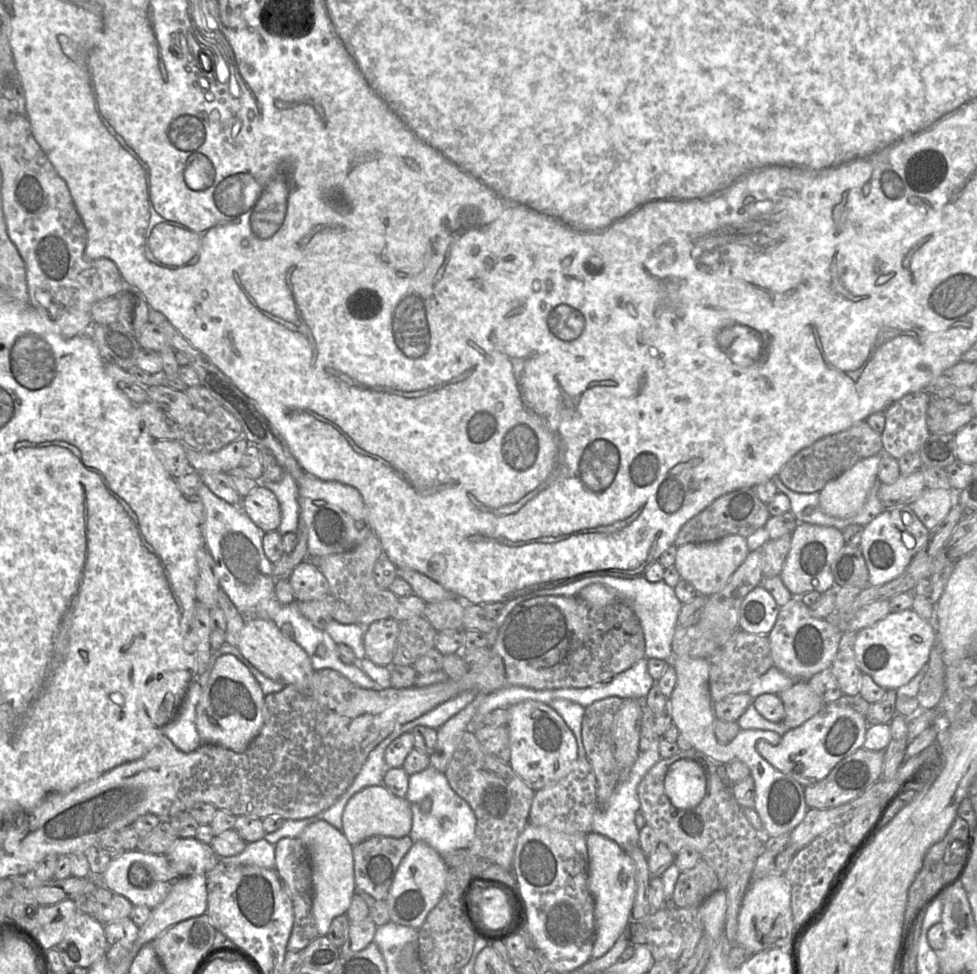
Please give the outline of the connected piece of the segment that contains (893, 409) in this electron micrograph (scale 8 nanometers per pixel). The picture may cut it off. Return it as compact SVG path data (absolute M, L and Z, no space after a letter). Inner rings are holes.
M920 390L906 394L886 408L885 427L881 433L883 453L898 459L908 452L919 452L922 444L930 435L926 422L929 404L929 394L925 390Z

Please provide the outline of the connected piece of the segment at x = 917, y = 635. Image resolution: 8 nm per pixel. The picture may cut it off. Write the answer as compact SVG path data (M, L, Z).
M913 609L890 612L873 626L860 630L853 646L856 661L864 674L886 690L897 690L907 684L928 663L936 640L932 623Z

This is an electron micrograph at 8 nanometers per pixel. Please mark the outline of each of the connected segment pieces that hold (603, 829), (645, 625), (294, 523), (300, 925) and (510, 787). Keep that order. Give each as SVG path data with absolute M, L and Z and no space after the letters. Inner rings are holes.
M658 739L653 740L650 744L650 747L645 752L640 752L638 759L634 763L633 767L631 768L629 777L623 781L619 782L615 787L613 793L609 797L608 801L604 806L600 806L598 808L598 801L597 801L597 811L595 813L593 823L592 823L592 832L602 834L607 838L616 842L624 851L629 850L632 847L638 846L639 841L639 832L640 830L637 828L635 824L635 815L640 808L640 802L637 794L637 788L643 777L646 773L661 759L659 754L659 741Z
M596 576L584 579L577 579L565 586L559 586L551 589L542 589L534 591L524 596L514 598L505 603L501 614L496 618L494 628L489 632L489 645L493 644L499 629L503 622L507 621L510 613L519 604L527 601L534 595L564 595L578 597L579 592L590 584L601 584L613 591L620 601L625 602L634 611L638 617L644 633L645 639L645 658L658 658L669 662L673 658L672 640L677 630L677 618L683 603L677 598L674 588L666 584L663 580L660 582L649 582L644 576L640 577L608 577Z
M284 471L278 481L259 481L259 486L271 490L277 497L281 508L281 522L276 530L282 536L296 533L299 524L300 506L298 484L288 472Z
M282 838L275 845L275 869L283 881L293 904L293 928L287 951L304 950L318 935L312 912L312 871L307 848L296 838Z
M465 731L445 771L452 789L471 806L477 819L475 837L468 846L471 855L484 857L505 869L512 868L517 837L528 824L528 816L535 791L523 781L508 762L487 752L473 731Z

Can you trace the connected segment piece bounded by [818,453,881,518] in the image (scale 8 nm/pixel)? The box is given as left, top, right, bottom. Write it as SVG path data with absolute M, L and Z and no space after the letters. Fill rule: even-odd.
M881 453L863 458L819 491L819 504L824 513L835 518L849 518L864 506L876 483Z

